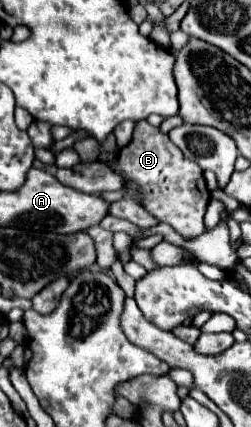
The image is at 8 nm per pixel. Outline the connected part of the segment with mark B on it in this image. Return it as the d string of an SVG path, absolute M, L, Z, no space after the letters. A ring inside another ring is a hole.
M145 119L137 121L129 145L117 153L115 161L107 161L105 165L111 167L113 173L119 173L123 179L125 197L137 201L159 223L171 225L187 241L205 233L203 215L211 195L205 185L203 171L193 161L185 159L183 153L171 143L169 135L161 133L159 127L149 125ZM129 183L139 185L139 191L131 189Z

